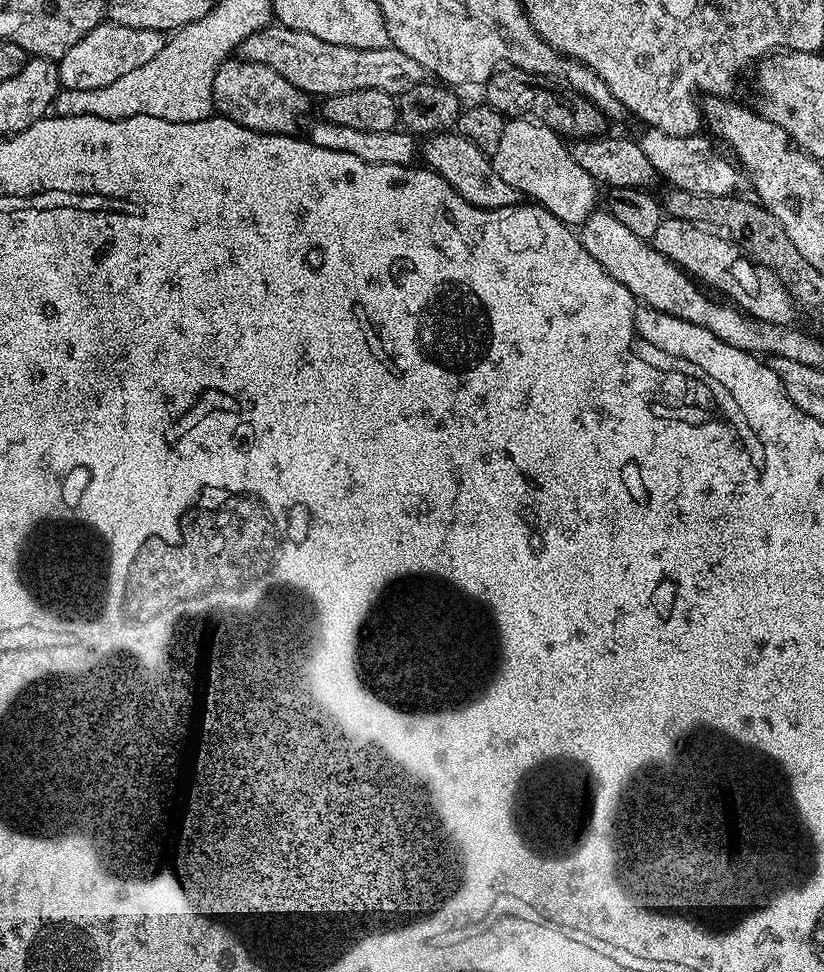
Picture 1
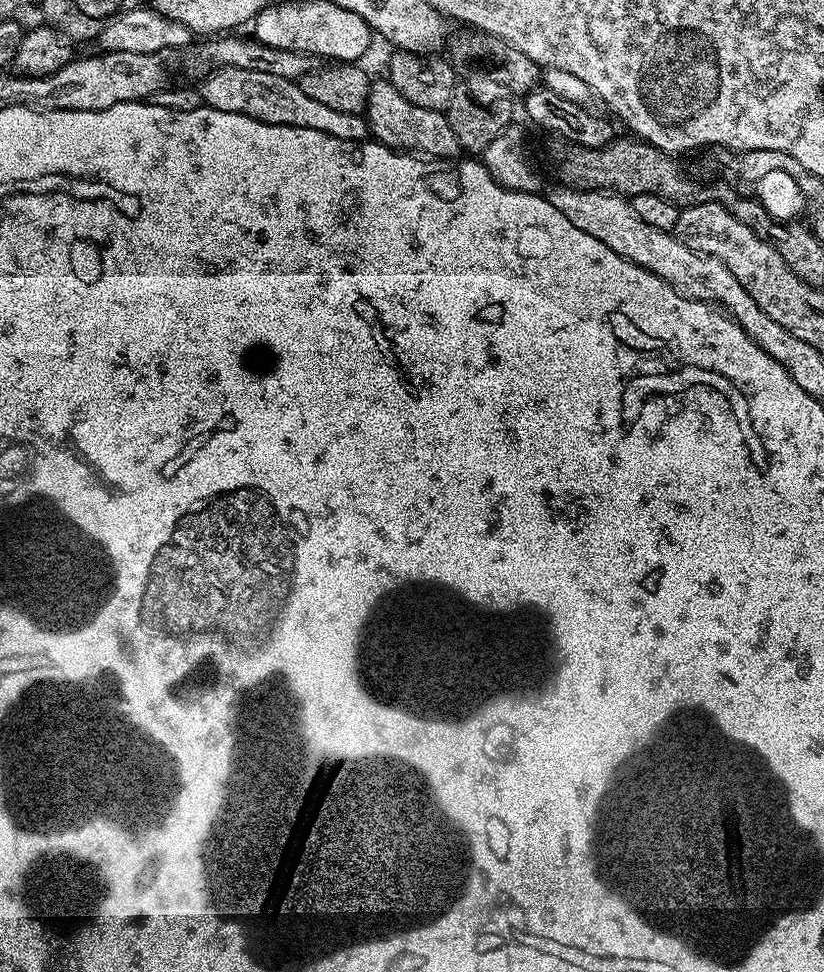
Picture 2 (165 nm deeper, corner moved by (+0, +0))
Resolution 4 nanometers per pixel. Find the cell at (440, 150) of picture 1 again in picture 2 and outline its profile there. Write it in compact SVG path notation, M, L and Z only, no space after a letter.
M381 78L369 87L368 105L363 115L367 119L369 133L387 148L438 160L452 160L461 155L458 134L454 134L454 126L450 126L447 115L438 110L426 110L426 106L414 106L414 102L406 102L406 98L402 98L402 94L398 94L387 79Z

